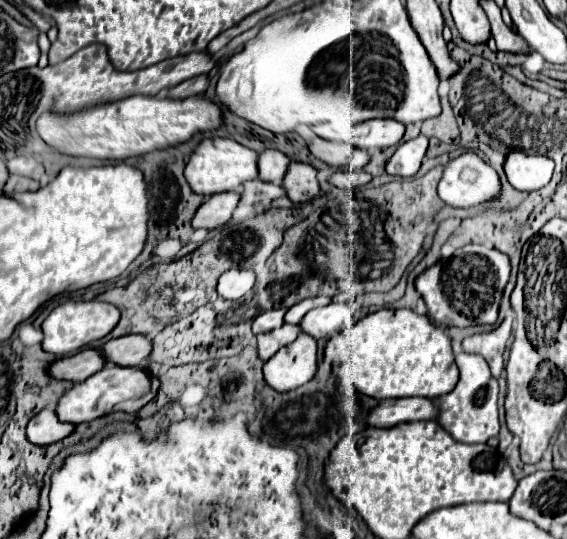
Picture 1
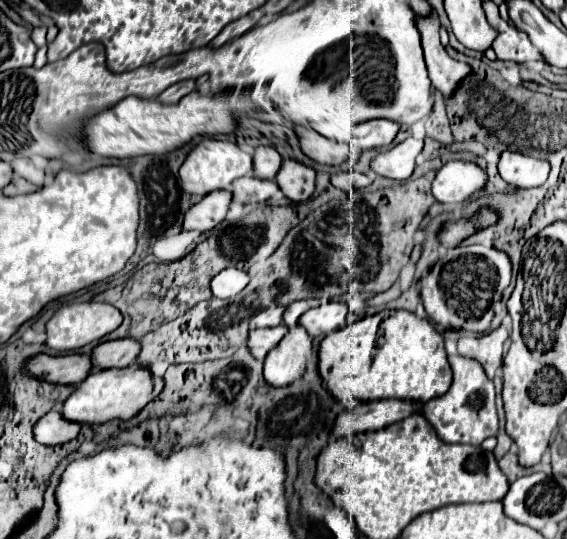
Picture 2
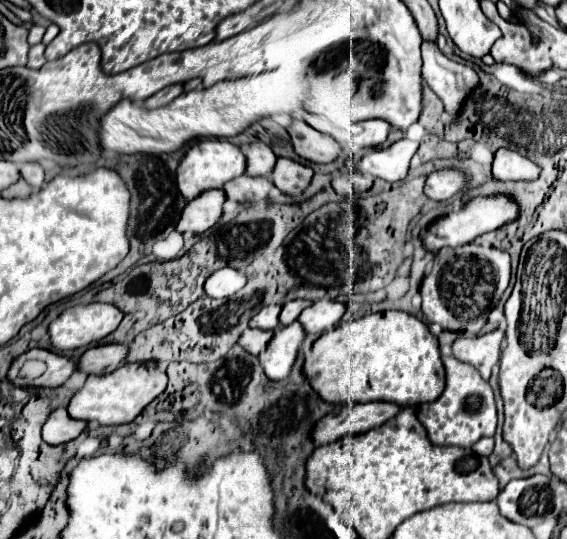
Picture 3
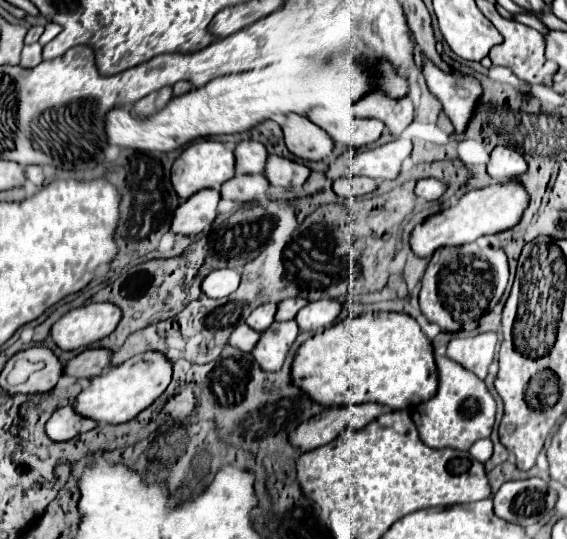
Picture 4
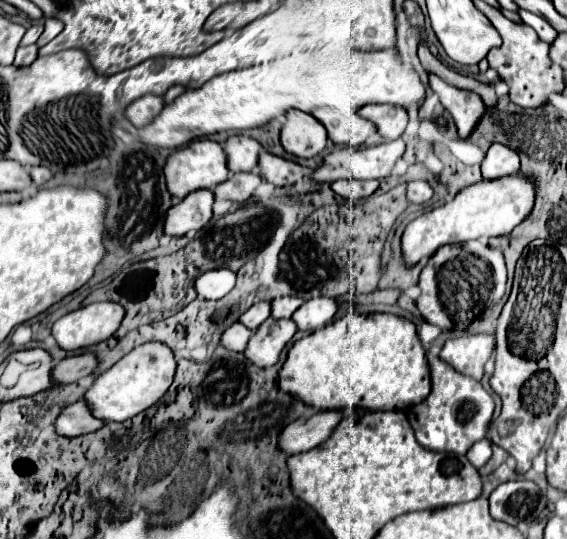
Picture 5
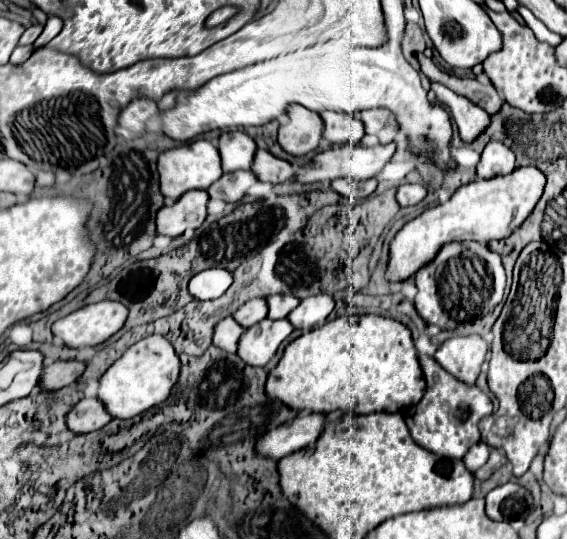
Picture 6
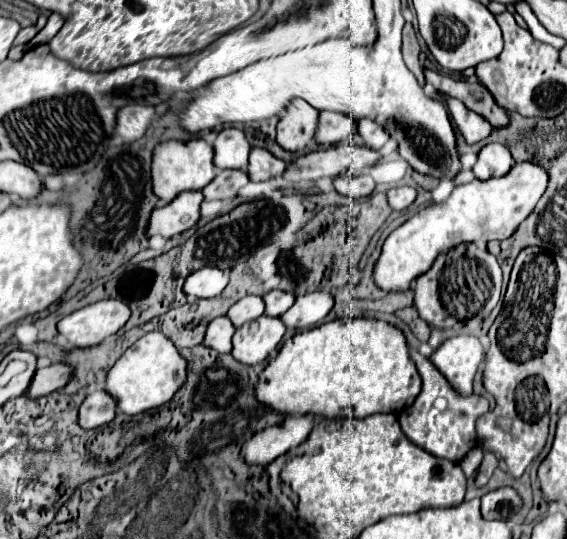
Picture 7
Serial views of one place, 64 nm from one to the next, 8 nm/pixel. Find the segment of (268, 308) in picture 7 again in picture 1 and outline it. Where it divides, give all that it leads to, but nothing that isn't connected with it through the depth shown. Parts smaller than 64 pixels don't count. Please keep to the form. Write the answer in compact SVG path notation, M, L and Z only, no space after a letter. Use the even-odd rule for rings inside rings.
M308 298L308 300L302 300L302 302L294 304L294 306L286 312L284 320L286 320L288 324L298 324L298 322L302 320L302 316L304 316L308 310L312 310L312 308L320 306L320 304L322 304L320 298Z

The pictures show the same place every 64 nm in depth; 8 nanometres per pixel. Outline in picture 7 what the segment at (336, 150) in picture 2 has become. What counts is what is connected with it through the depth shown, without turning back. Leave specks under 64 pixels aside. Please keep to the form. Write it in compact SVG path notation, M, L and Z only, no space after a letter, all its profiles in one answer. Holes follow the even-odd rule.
M292 100L286 108L286 114L278 122L278 144L284 150L298 152L306 148L316 134L318 110L312 108L306 100Z

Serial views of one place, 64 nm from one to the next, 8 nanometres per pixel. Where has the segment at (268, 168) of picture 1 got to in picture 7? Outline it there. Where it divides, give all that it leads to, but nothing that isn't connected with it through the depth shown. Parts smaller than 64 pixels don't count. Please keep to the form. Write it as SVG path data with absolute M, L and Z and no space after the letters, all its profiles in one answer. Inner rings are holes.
M224 128L218 132L214 140L214 164L216 168L236 168L246 170L248 166L248 152L250 144L242 130L238 128Z

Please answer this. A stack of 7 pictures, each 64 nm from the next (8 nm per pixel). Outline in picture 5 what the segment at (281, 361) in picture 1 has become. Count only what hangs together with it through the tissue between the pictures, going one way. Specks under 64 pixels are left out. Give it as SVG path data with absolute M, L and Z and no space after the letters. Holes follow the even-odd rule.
M268 318L260 328L254 330L252 338L246 344L244 356L260 368L272 366L278 362L278 356L282 348L288 344L288 340L294 336L296 324L294 320L272 320Z

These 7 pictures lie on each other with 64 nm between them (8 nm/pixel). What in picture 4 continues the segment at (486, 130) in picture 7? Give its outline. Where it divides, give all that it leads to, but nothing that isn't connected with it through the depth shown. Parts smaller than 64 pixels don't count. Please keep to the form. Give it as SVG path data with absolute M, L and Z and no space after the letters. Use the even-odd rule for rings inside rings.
M424 62L424 76L430 92L440 100L456 132L464 132L482 96L480 82L474 76L466 76L460 72L440 72L434 64L428 62Z

